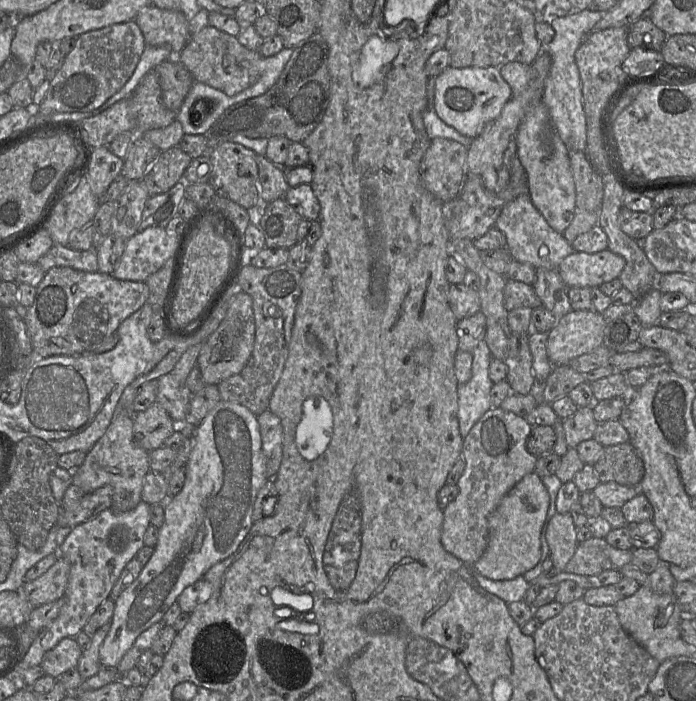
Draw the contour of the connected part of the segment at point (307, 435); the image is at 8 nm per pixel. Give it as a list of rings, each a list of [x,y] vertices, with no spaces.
[[[310,397],[303,404],[303,415],[296,428],[298,450],[304,456],[323,457],[333,433],[333,414],[330,405],[323,397]]]

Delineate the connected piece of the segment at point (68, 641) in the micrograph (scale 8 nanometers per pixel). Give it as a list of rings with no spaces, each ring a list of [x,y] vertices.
[[[64,638],[44,655],[40,666],[45,675],[57,679],[63,673],[77,667],[82,653],[75,638]]]

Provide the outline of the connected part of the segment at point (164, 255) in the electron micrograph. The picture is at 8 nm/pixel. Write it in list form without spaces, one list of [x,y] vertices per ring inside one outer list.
[[[151,226],[125,242],[125,248],[113,273],[114,278],[145,282],[173,256],[177,236],[164,227]]]

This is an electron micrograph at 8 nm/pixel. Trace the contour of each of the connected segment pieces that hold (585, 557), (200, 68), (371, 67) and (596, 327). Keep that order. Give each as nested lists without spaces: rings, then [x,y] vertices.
[[[592,537],[579,542],[563,572],[582,576],[597,575],[631,565],[632,551],[611,546],[604,538]]]
[[[211,25],[192,34],[185,47],[174,57],[191,73],[195,81],[234,96],[254,85],[263,73],[263,57],[243,46],[232,36]]]
[[[371,36],[364,44],[353,71],[354,82],[360,87],[368,87],[380,80],[380,71],[395,59],[398,52],[397,39]]]
[[[572,310],[557,318],[555,326],[547,333],[548,359],[553,366],[568,366],[569,362],[588,354],[603,345],[605,322],[594,310]]]

